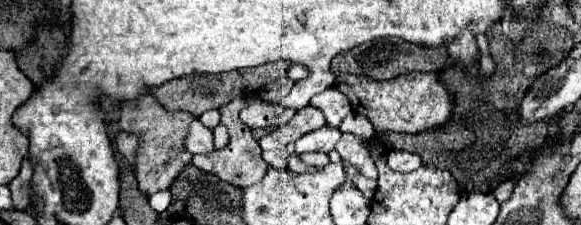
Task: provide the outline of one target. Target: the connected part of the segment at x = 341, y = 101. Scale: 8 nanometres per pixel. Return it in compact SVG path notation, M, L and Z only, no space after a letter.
M329 87L329 89L325 89L323 93L315 95L315 97L311 99L311 105L313 105L313 107L319 107L319 109L323 111L327 123L329 123L329 125L335 125L335 127L337 127L337 125L341 123L341 119L351 111L351 105L349 105L347 97L345 97L339 89L335 89L335 87Z

